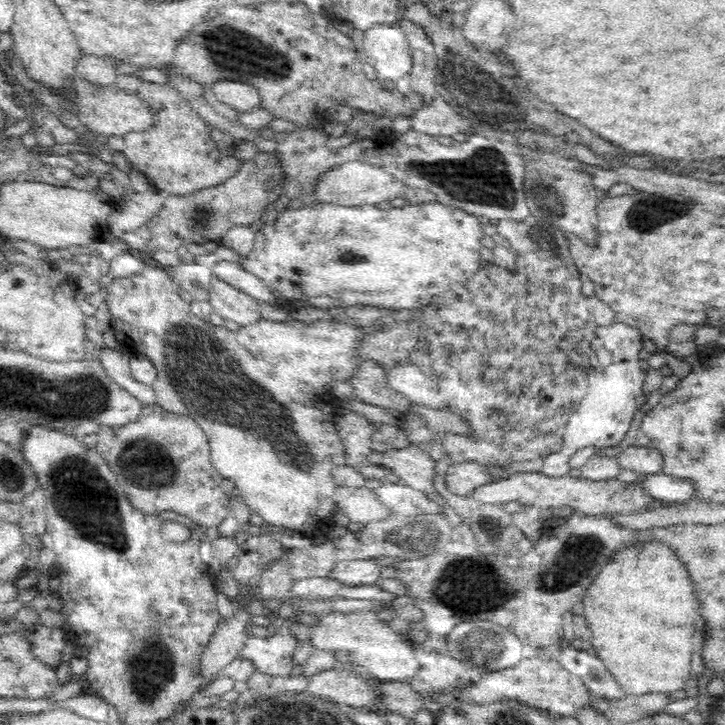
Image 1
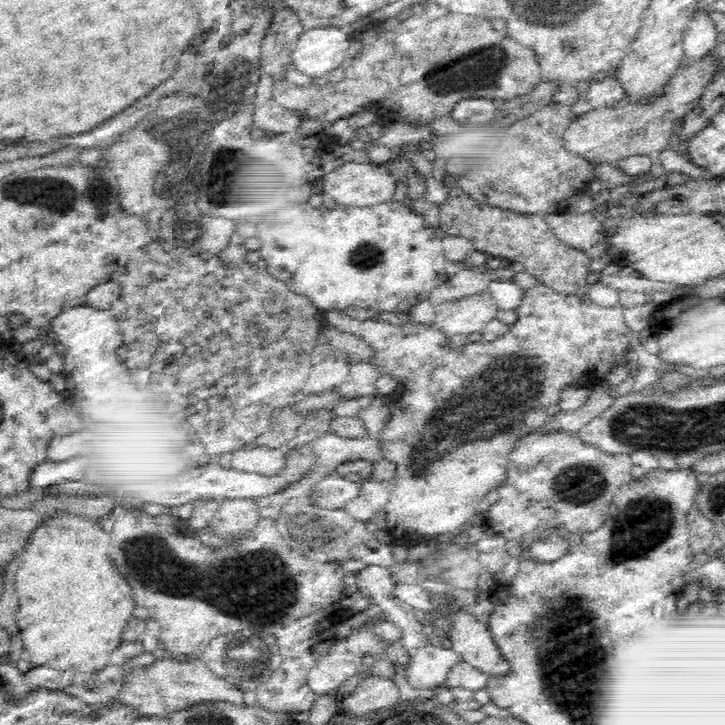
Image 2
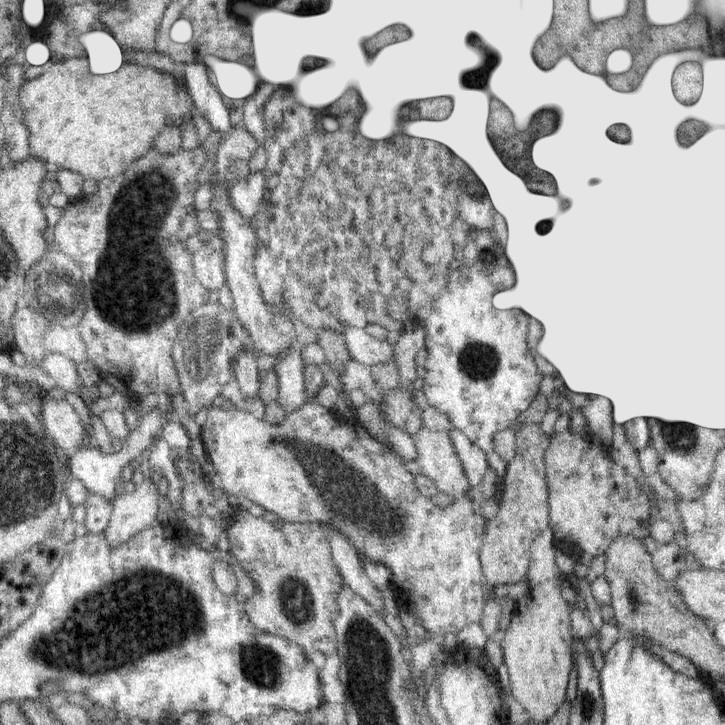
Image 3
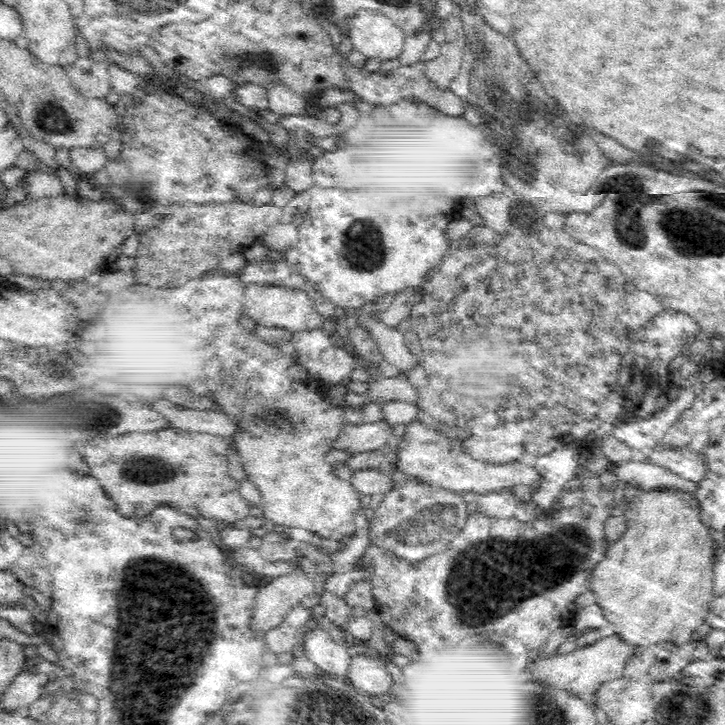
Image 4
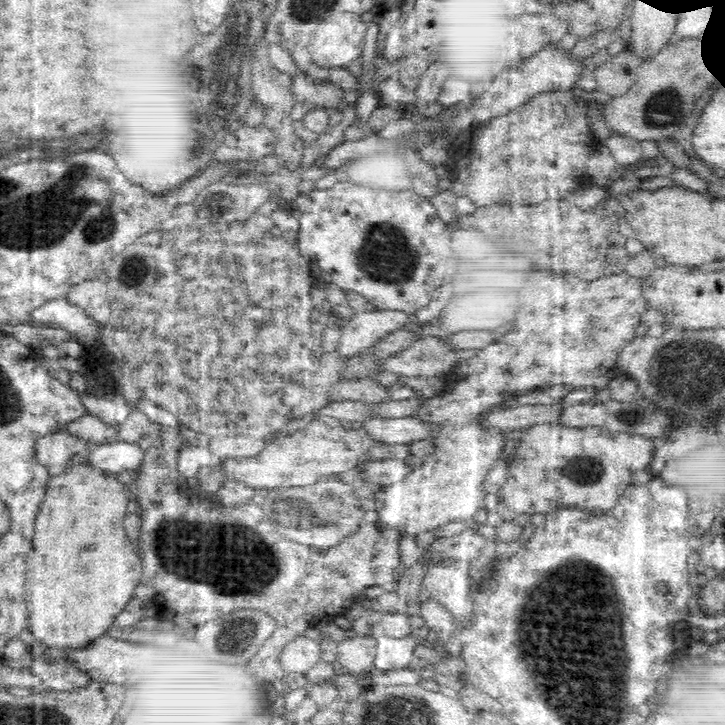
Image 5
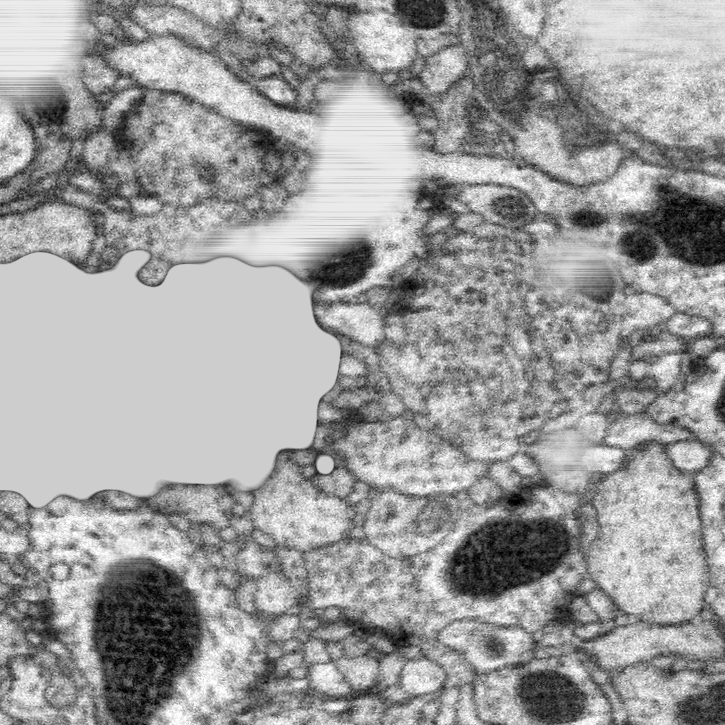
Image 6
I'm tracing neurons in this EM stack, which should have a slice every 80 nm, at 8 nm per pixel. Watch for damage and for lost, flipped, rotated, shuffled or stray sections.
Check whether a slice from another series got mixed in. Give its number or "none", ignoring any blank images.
none

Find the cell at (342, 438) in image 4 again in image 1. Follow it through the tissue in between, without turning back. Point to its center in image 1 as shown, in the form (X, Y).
(414, 467)

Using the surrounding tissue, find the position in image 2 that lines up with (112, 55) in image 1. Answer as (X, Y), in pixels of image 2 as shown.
(586, 80)

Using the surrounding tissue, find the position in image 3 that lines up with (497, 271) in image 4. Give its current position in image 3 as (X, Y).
(430, 232)

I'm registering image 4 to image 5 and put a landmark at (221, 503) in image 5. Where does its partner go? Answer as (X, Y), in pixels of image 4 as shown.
(514, 511)

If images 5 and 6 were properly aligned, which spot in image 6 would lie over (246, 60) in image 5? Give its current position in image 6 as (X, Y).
(485, 65)

